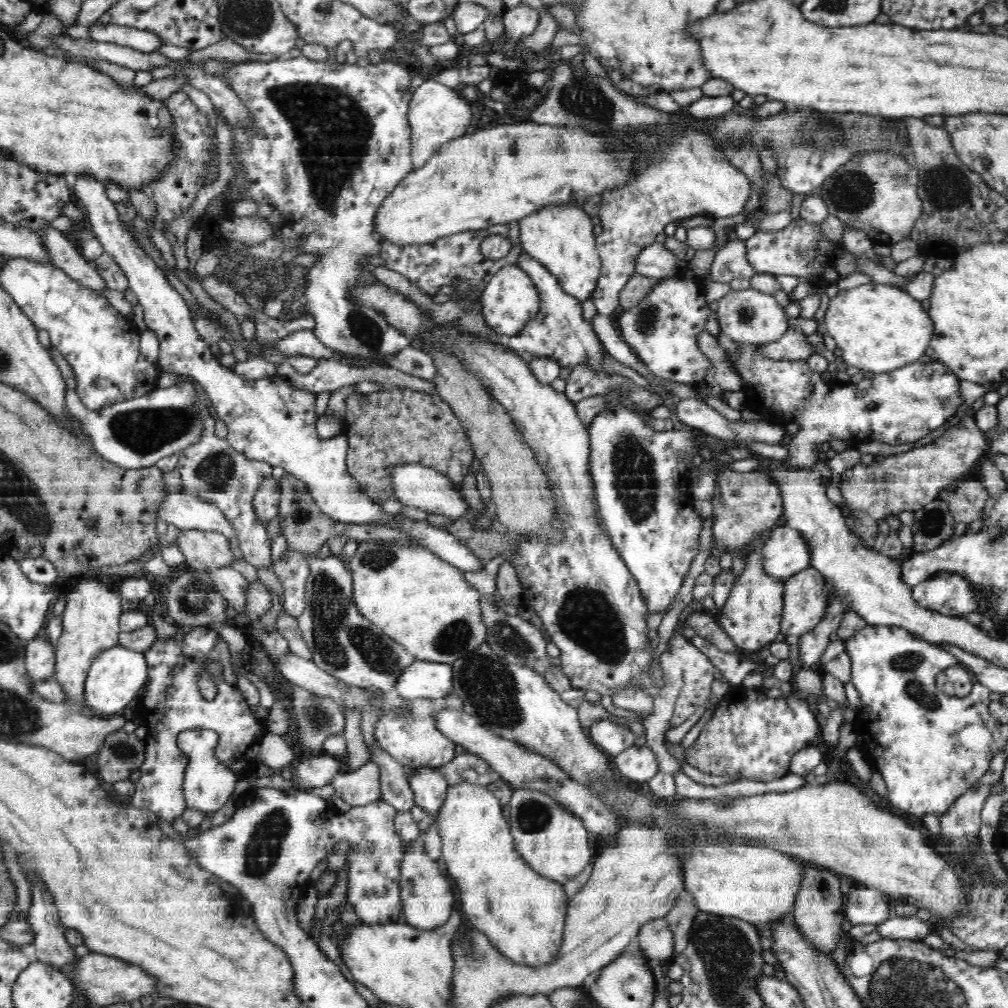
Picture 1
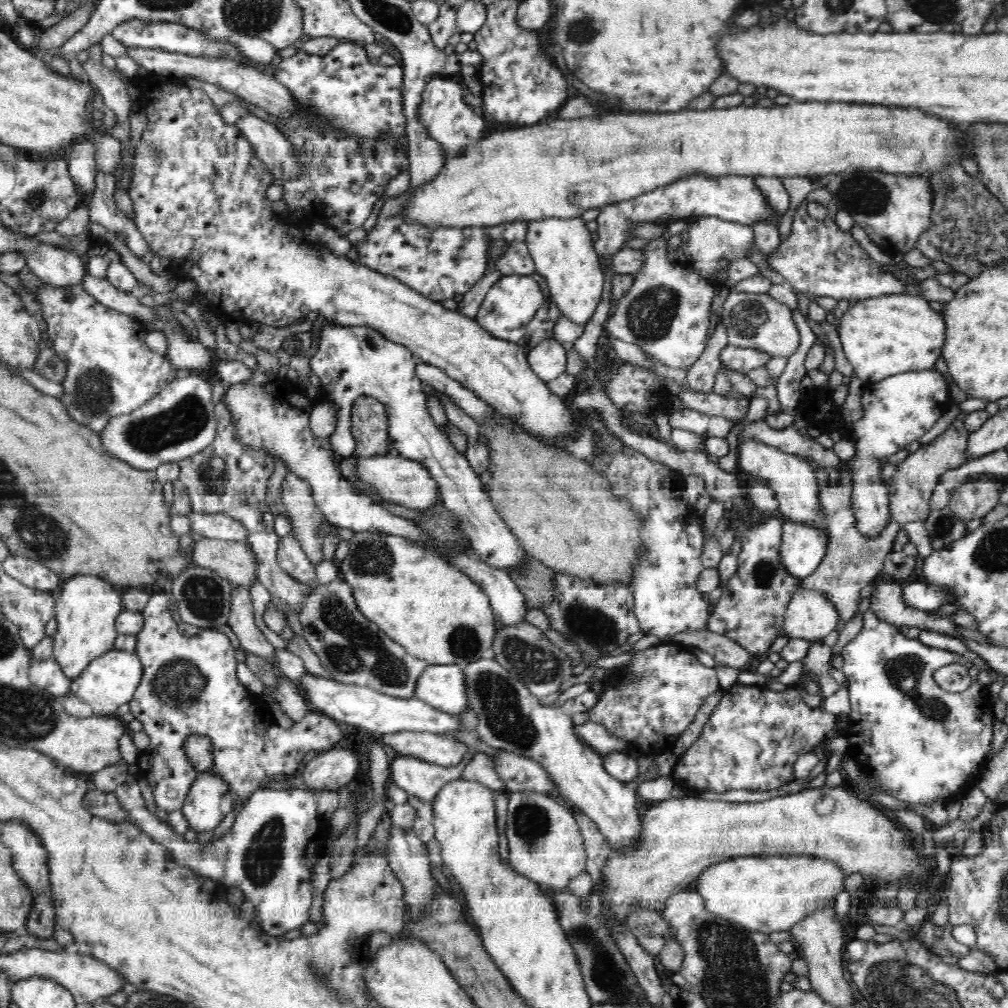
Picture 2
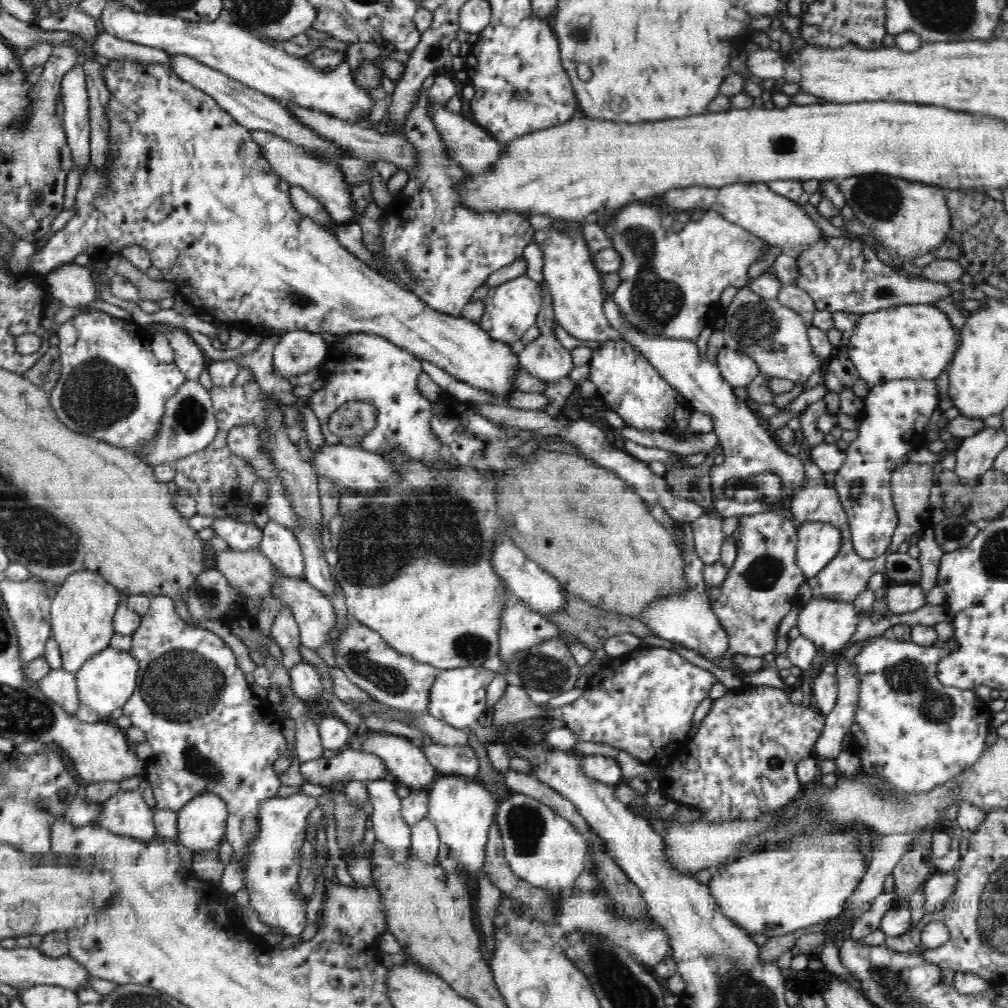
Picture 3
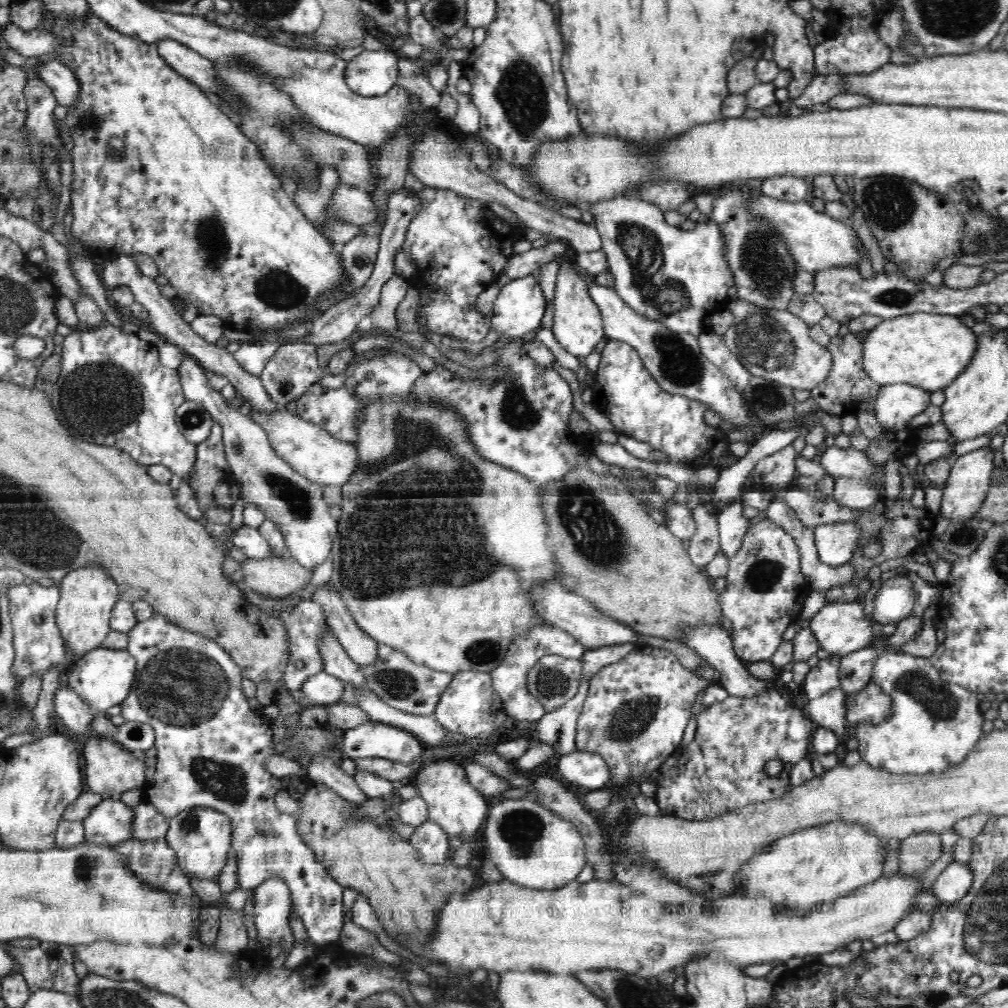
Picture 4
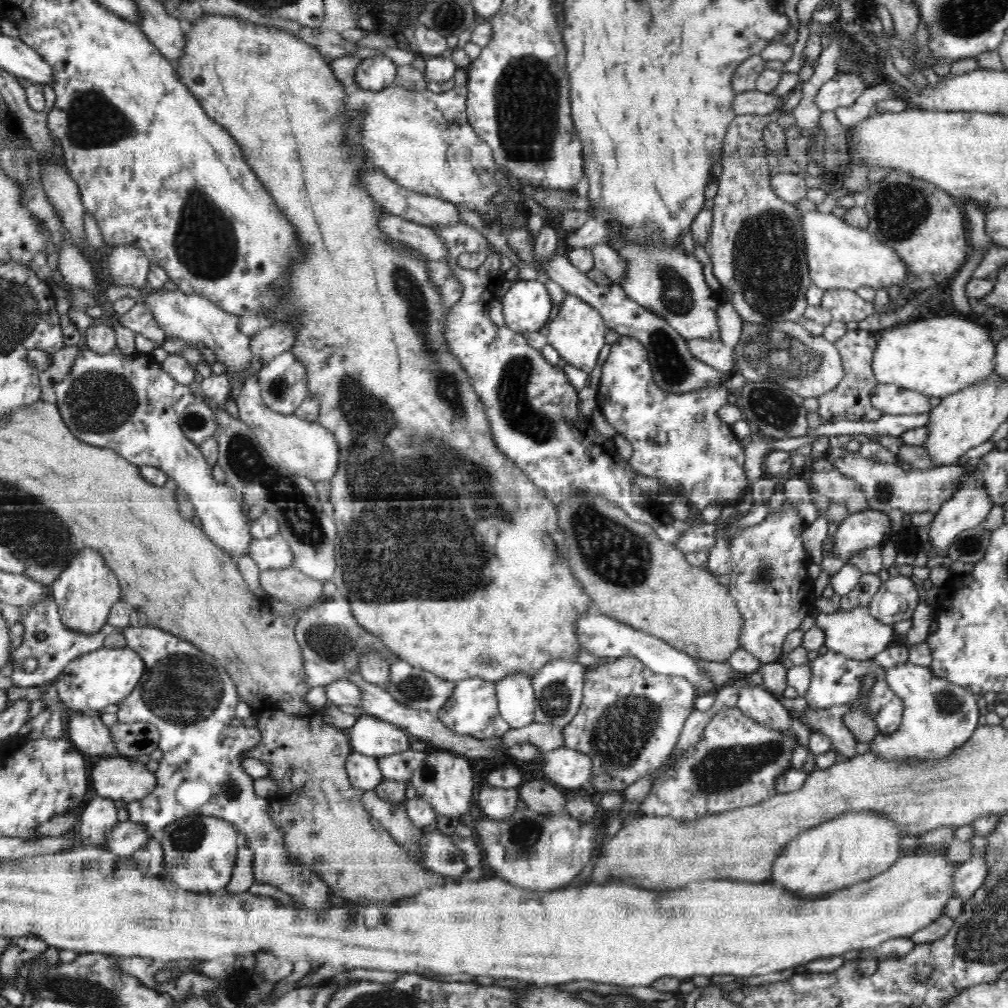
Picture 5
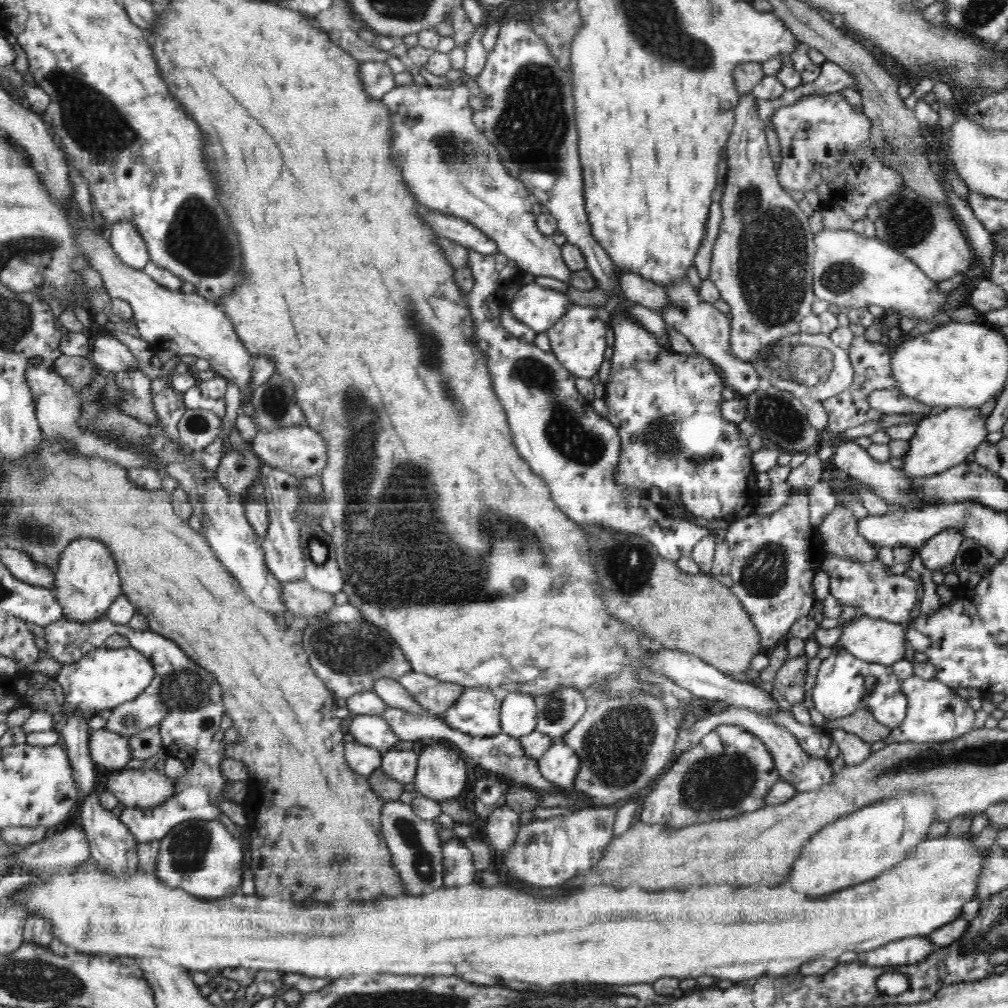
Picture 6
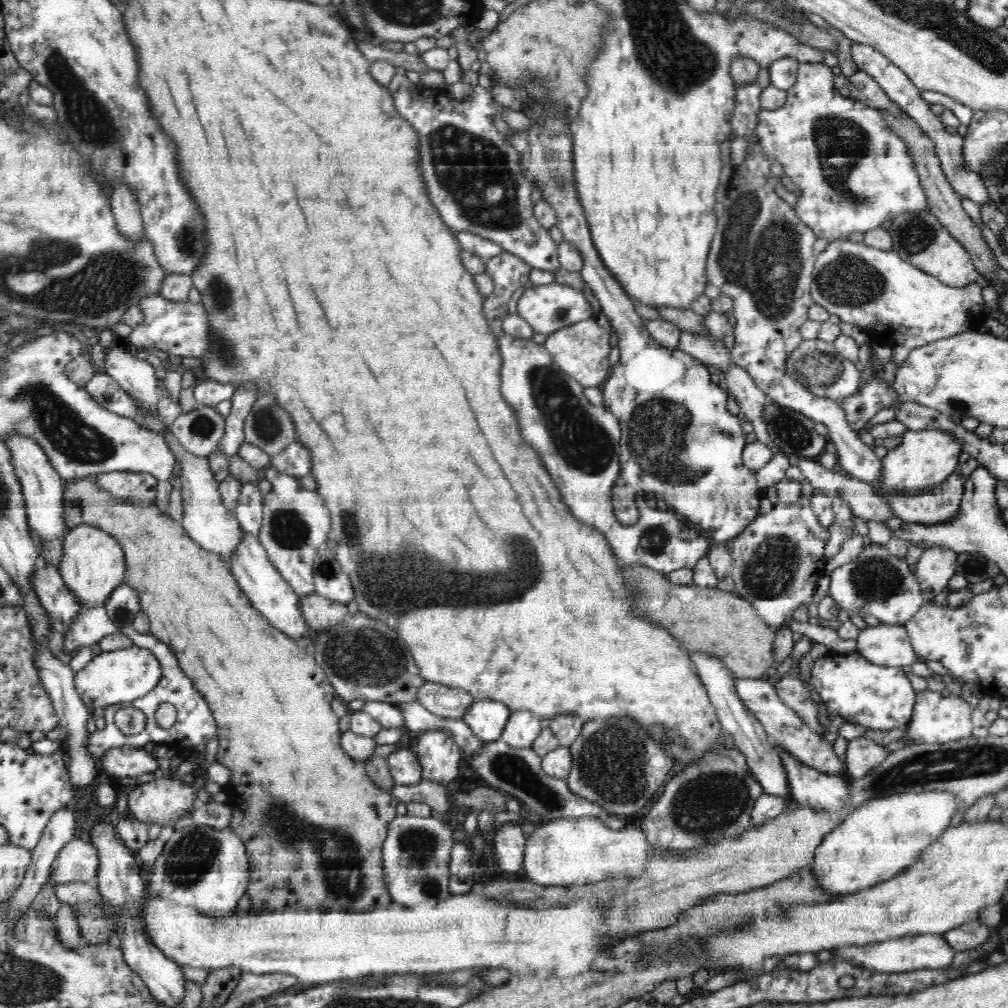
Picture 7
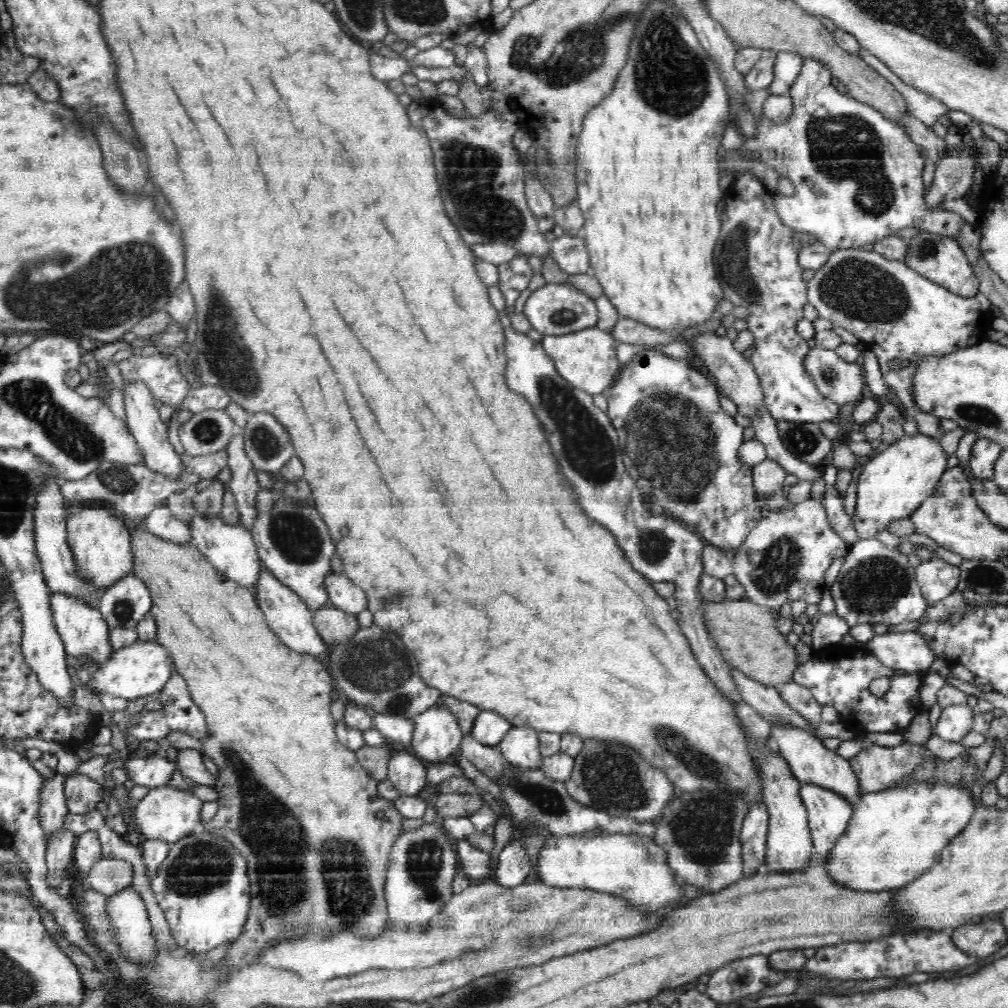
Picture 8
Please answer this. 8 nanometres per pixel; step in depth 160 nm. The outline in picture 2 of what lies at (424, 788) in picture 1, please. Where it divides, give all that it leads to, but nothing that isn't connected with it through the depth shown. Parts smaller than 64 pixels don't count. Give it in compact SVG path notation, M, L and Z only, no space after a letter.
M466 753L458 766L443 767L426 761L395 754L390 765L393 782L406 790L409 796L416 796L432 804L446 784L458 780L476 753Z

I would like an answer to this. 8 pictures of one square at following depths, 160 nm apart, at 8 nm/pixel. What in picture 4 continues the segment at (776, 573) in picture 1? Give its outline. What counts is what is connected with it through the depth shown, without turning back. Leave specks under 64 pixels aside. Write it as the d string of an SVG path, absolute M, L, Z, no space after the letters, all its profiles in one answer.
M856 523L818 524L814 530L814 545L819 562L831 567L850 562L854 552L859 552L860 539L867 536Z

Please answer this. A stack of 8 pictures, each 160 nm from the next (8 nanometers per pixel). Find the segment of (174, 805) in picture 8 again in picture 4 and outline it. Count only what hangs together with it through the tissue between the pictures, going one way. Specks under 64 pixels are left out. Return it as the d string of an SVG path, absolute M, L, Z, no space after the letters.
M112 737L88 738L84 746L84 760L84 784L88 784L87 790L102 795L104 799L111 799L116 793L122 795L127 790L143 790L147 783L144 777L144 760L137 759L131 751L124 750L124 747Z

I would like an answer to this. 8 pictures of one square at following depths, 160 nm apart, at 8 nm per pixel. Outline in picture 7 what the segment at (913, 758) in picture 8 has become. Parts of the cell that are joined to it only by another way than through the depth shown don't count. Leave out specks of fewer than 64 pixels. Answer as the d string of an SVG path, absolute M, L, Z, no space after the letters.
M863 736L847 741L847 750L844 756L848 774L862 777L870 769L878 765L890 751L876 741Z

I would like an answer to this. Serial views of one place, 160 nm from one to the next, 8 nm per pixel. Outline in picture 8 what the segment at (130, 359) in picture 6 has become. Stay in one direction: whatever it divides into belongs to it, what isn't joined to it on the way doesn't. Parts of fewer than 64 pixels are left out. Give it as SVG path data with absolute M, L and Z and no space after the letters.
M126 380L124 406L126 414L126 423L128 429L137 438L138 446L141 446L145 452L144 464L154 472L167 476L170 480L178 480L184 474L184 463L182 456L177 454L170 445L167 433L167 427L164 421L160 420L158 409L156 408L156 400L152 396L150 389L138 380Z

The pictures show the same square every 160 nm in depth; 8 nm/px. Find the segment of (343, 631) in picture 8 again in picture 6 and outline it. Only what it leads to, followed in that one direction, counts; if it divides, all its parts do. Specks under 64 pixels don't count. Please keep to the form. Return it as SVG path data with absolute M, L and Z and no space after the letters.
M305 579L283 584L284 605L293 616L314 620L334 608L334 595L312 587Z

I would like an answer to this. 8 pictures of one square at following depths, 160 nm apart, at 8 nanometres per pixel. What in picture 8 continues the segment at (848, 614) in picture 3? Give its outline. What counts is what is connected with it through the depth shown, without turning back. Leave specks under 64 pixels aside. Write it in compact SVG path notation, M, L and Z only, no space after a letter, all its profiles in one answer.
M914 631L874 634L862 645L862 650L874 655L883 665L907 673L930 671L932 662L937 658L923 642L922 635Z

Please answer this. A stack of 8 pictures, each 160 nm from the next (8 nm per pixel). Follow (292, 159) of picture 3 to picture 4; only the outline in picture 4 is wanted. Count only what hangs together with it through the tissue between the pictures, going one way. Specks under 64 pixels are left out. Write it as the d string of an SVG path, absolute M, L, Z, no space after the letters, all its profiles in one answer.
M341 182L331 196L335 215L355 226L374 224L380 213L372 197L364 190Z

